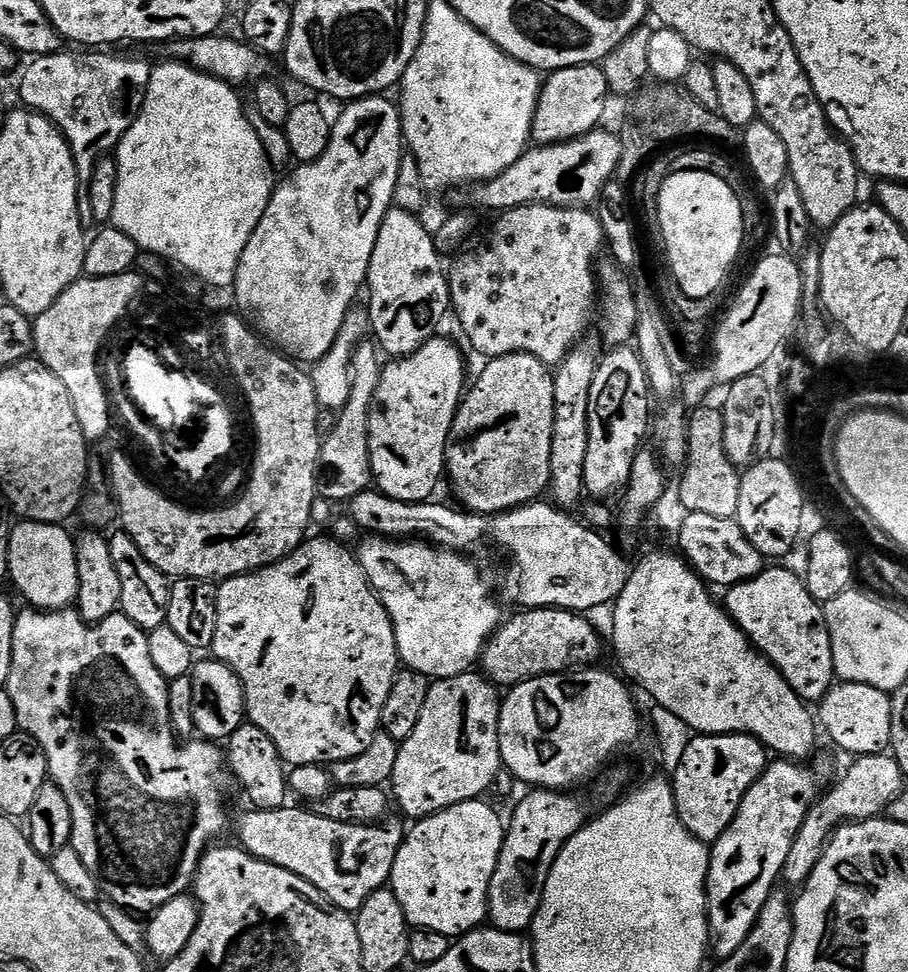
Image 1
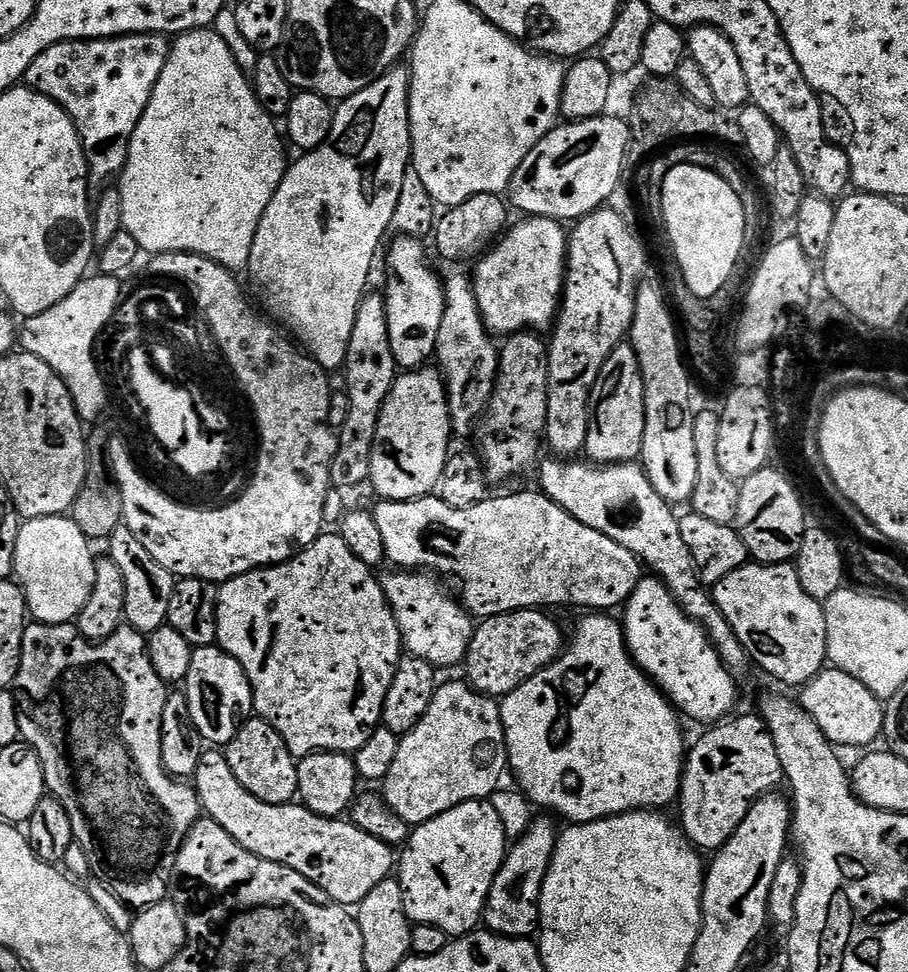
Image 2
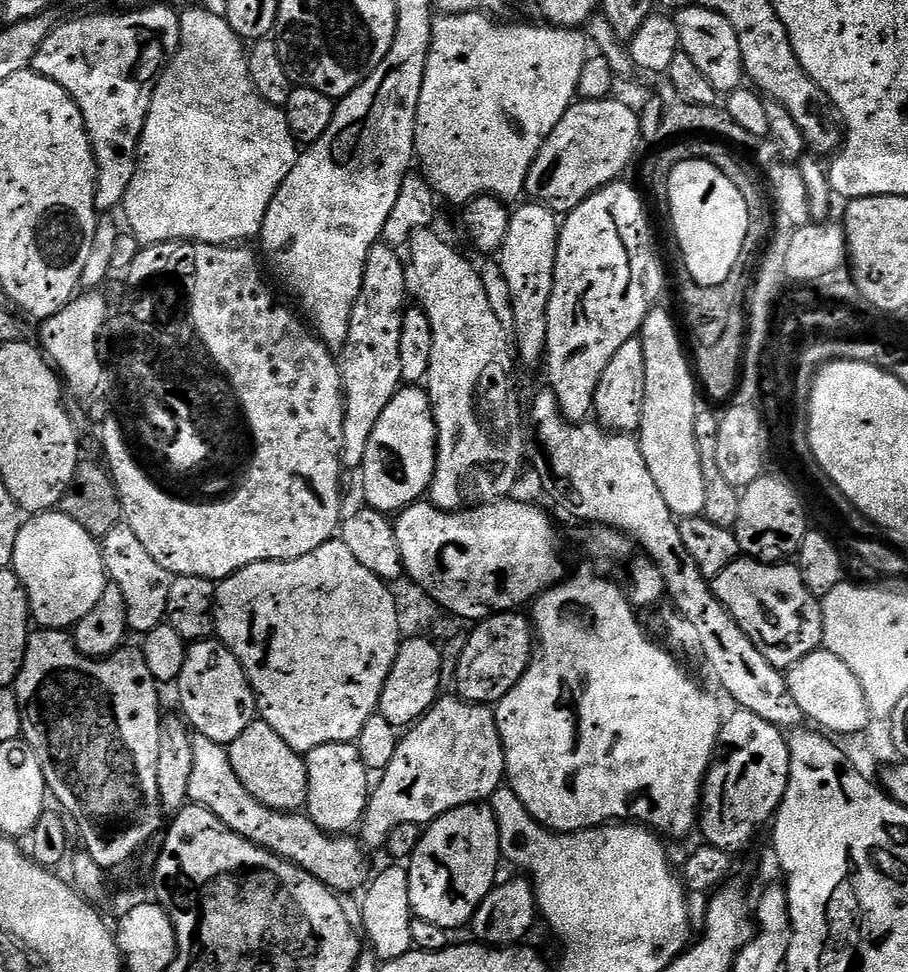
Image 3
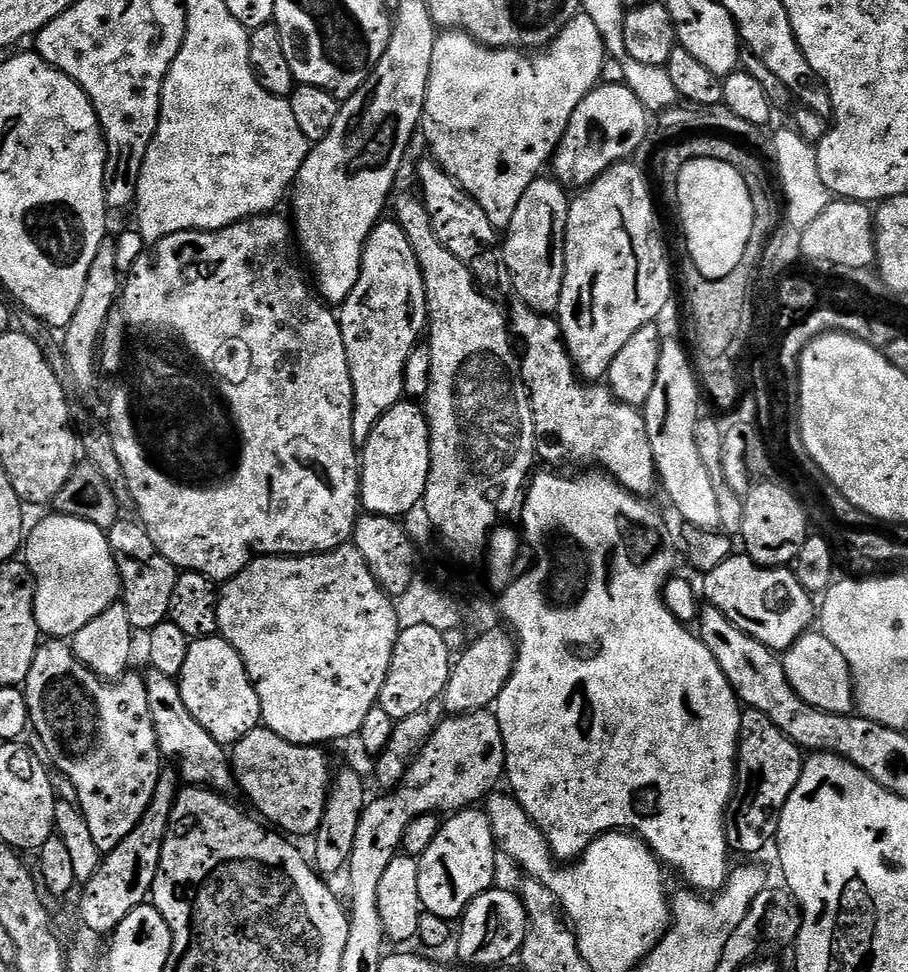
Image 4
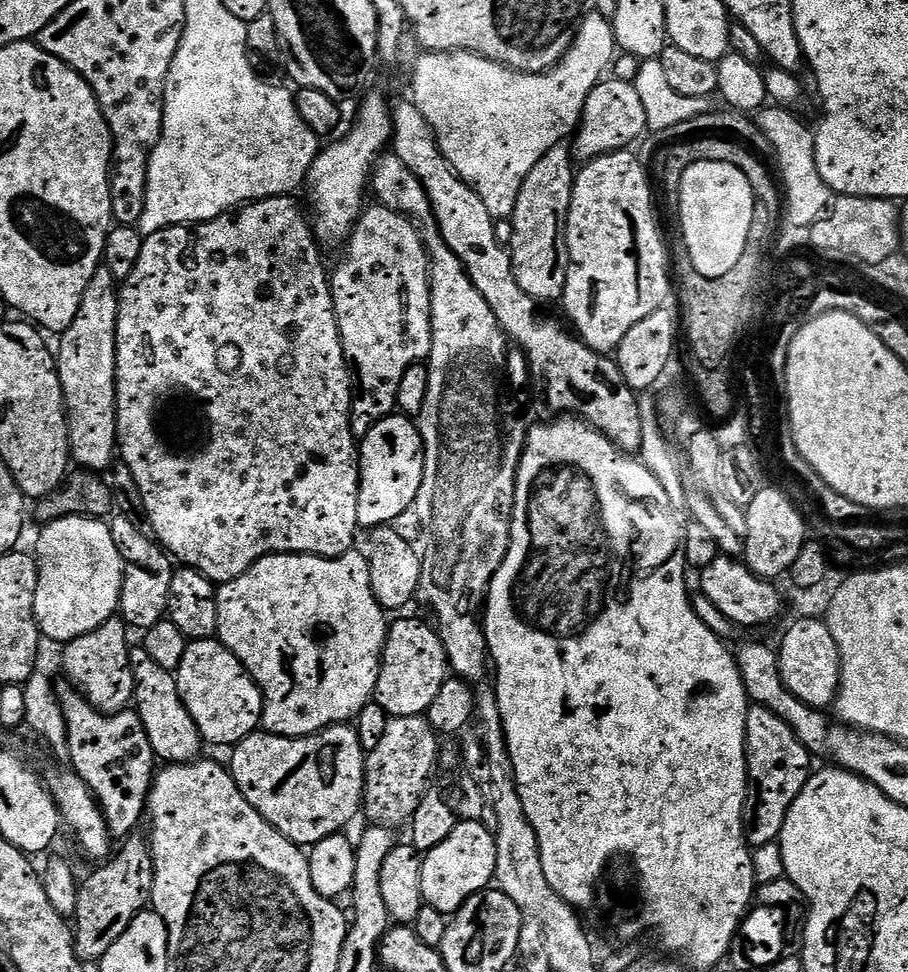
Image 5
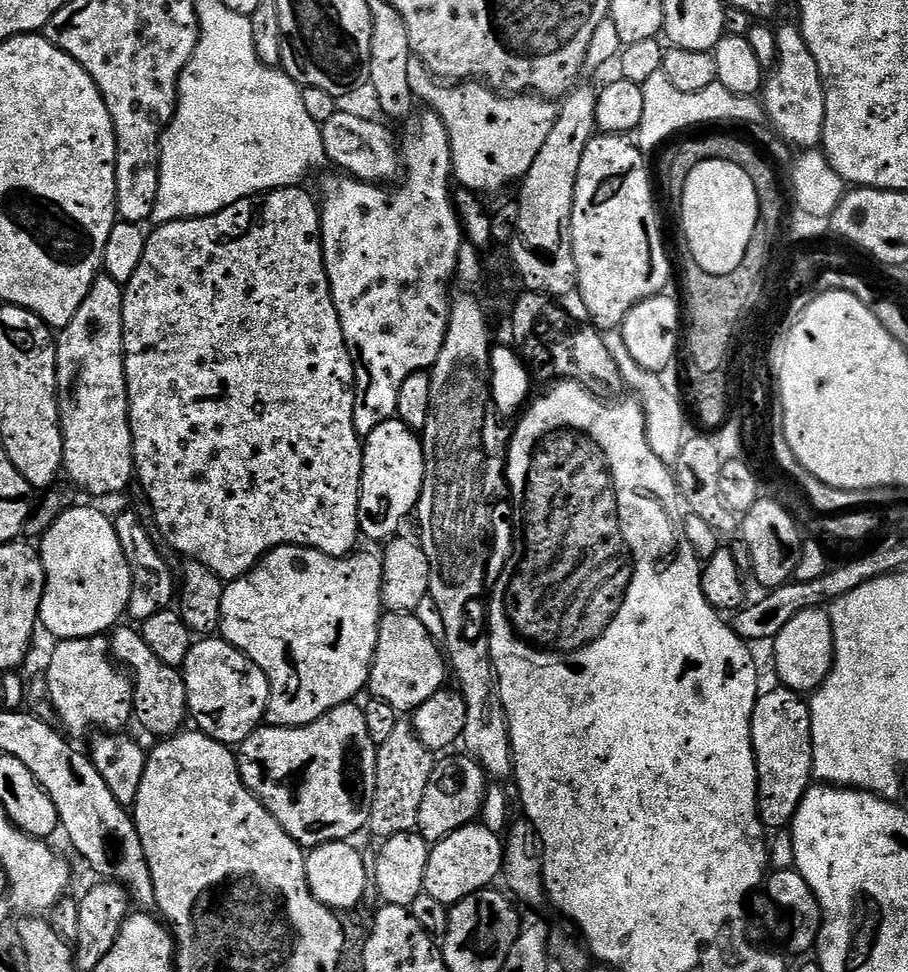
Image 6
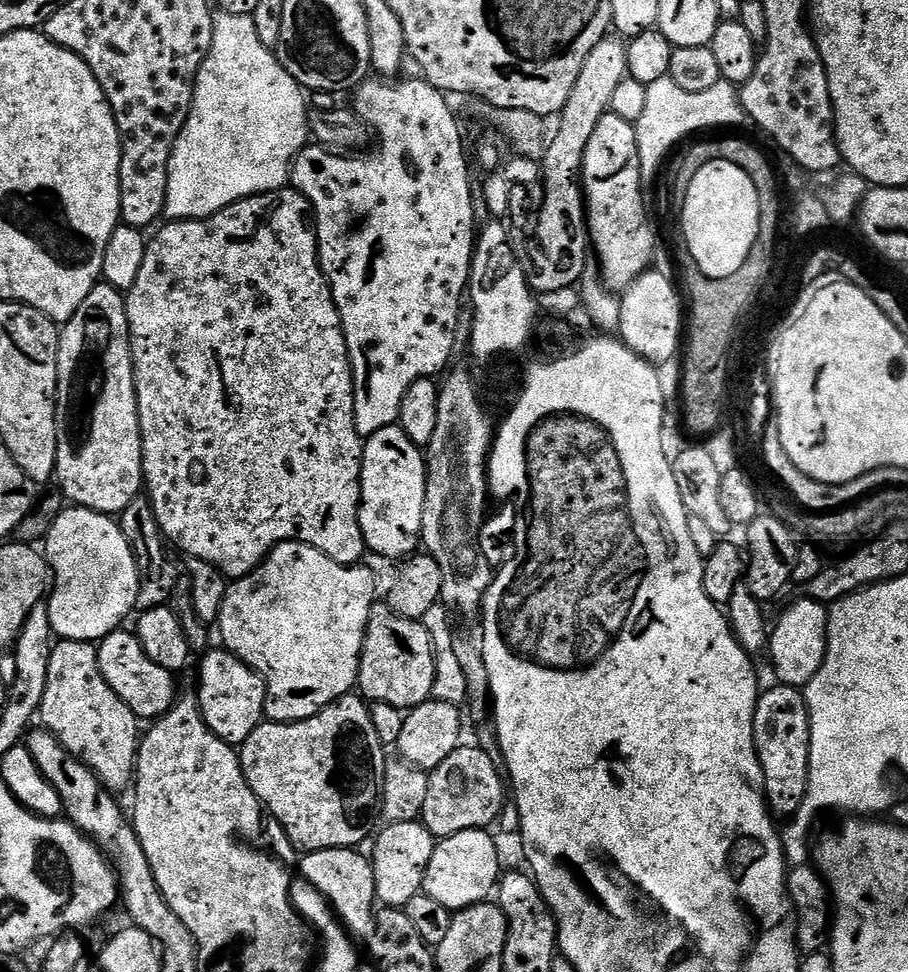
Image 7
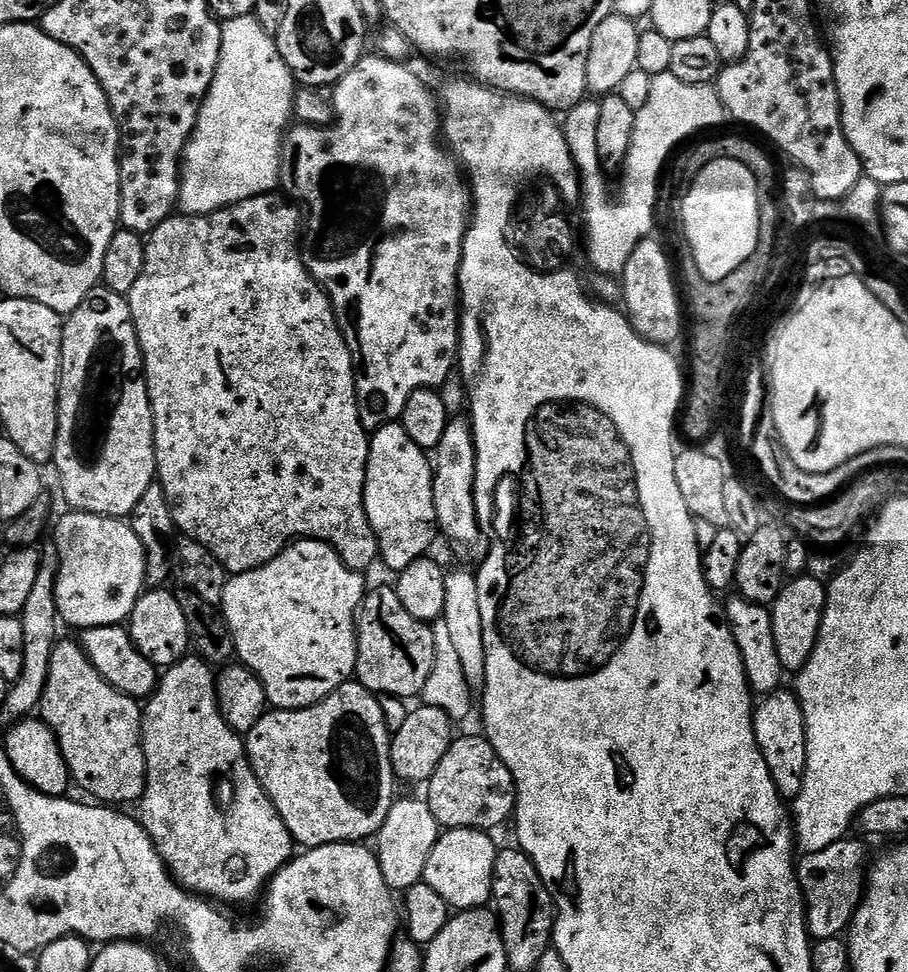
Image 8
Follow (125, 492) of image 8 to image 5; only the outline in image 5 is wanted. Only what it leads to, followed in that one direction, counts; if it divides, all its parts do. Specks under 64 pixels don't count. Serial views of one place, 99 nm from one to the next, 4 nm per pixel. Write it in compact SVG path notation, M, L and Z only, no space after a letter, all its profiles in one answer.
M99 267L82 294L74 322L59 337L58 371L68 413L70 456L81 469L103 473L118 456L116 442L116 323L118 281L106 267Z

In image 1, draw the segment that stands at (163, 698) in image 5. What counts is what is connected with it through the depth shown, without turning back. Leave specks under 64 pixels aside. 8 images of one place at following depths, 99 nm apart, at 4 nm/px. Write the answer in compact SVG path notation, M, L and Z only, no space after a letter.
M292 807L248 810L240 820L239 847L310 882L310 886L330 898L333 908L359 912L370 894L391 881L394 858L406 835L405 825L393 818L374 824L330 822L330 818L322 818L315 810Z

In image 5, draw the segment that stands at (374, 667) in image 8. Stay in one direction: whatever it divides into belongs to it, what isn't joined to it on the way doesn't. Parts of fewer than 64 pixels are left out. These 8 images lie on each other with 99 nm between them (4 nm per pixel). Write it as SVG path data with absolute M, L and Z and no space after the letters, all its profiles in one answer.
M420 620L391 621L388 637L384 639L384 655L380 658L380 673L374 693L374 702L382 706L382 710L386 710L389 717L425 715L430 702L438 698L438 690L442 690L442 686L450 678L448 655L440 640L439 631L431 623L429 624L423 624Z

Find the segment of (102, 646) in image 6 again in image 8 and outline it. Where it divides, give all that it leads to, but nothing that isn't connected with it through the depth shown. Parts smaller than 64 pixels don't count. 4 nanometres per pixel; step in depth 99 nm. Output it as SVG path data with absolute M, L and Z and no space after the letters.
M61 639L53 648L38 716L56 735L75 787L77 784L104 806L135 805L139 801L146 786L141 705L114 690L94 670L75 639Z

